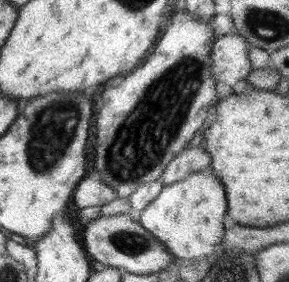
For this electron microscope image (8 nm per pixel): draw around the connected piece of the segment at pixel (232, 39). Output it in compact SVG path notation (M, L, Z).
M238 33L218 36L210 52L211 77L216 82L224 82L231 87L247 78L252 69L248 55L249 47L246 38Z

